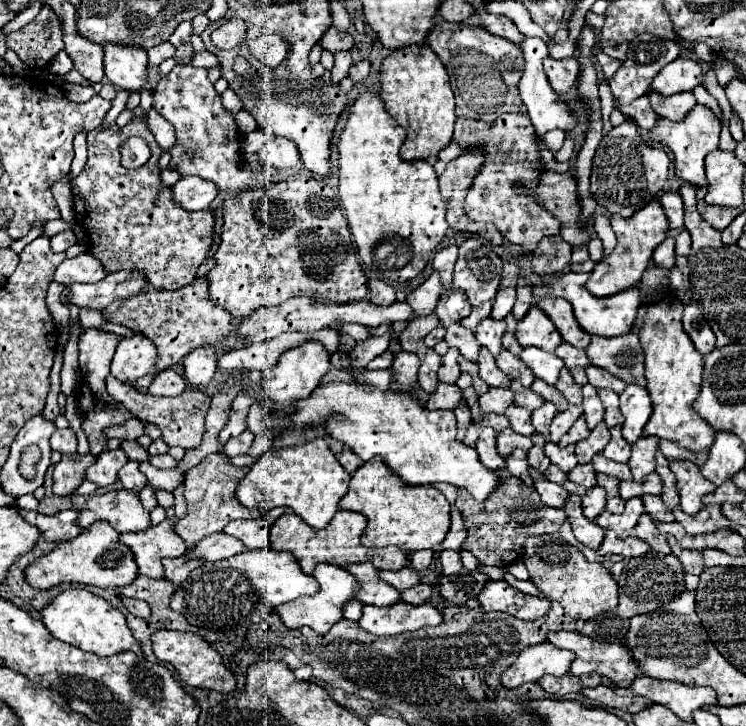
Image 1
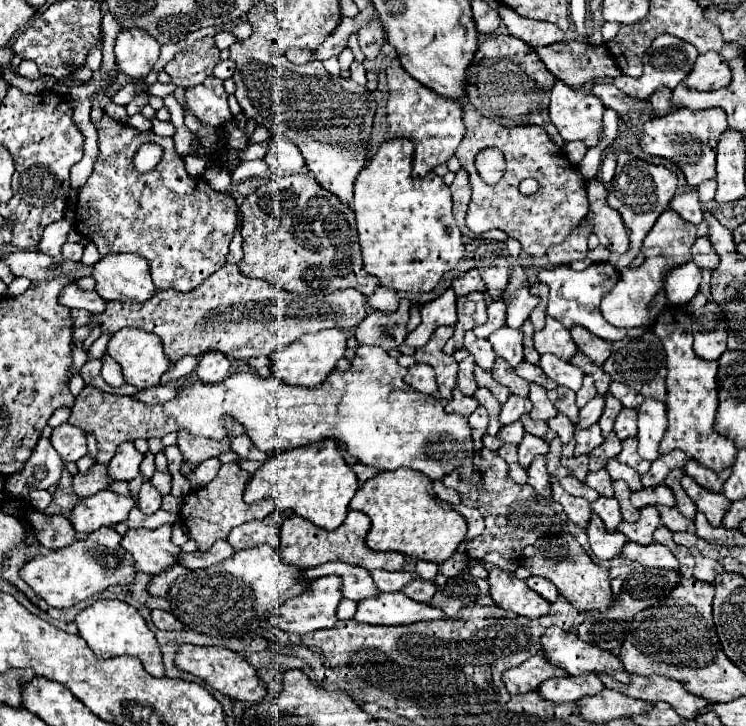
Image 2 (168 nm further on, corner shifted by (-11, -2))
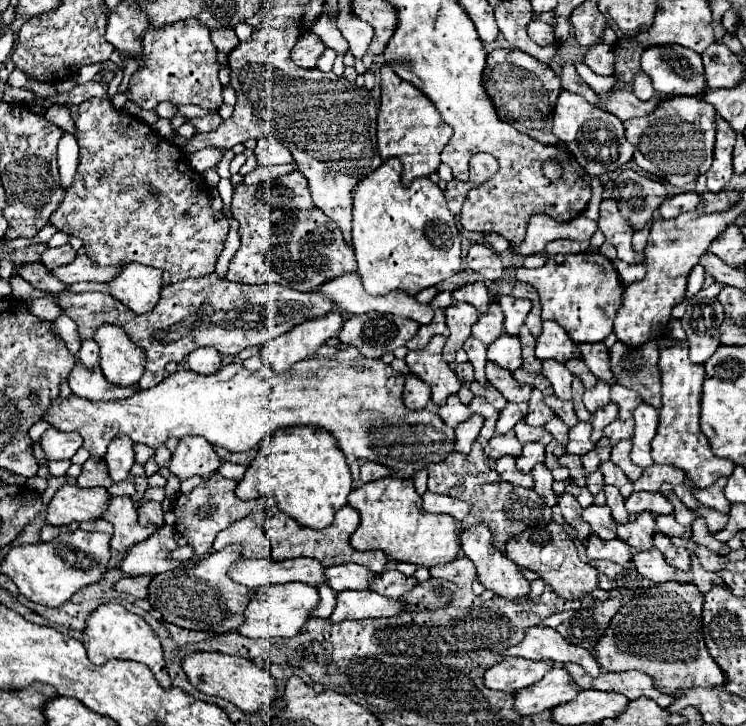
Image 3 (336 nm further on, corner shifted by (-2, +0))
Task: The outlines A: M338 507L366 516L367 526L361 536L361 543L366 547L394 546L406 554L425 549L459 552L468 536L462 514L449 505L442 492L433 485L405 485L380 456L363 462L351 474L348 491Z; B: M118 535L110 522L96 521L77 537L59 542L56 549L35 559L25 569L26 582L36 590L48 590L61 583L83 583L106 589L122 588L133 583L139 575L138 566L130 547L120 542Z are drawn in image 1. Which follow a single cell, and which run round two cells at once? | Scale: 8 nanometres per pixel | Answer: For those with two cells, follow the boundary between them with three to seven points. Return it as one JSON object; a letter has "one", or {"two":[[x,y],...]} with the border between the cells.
{"A":{"two":[[451,506],[448,530],[440,543],[440,548]]},"B":"one"}

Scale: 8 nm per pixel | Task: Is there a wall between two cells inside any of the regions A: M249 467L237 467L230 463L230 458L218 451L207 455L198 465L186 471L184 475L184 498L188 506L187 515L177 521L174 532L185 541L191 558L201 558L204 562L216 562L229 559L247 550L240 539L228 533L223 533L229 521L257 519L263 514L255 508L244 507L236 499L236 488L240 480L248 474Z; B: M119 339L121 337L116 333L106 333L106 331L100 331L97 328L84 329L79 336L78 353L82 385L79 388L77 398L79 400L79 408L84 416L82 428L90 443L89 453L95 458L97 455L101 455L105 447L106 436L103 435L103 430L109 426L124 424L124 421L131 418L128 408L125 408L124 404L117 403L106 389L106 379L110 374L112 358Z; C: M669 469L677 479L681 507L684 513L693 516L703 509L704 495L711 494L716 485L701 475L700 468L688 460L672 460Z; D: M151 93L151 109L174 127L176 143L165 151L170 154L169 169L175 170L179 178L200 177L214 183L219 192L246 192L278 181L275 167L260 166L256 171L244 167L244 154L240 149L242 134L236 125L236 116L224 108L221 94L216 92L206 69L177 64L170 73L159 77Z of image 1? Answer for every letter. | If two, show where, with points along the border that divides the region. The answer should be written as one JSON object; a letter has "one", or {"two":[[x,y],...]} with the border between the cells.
{"A":{"two":[[222,532],[208,534],[188,552]]},"B":"one","C":"one","D":"one"}

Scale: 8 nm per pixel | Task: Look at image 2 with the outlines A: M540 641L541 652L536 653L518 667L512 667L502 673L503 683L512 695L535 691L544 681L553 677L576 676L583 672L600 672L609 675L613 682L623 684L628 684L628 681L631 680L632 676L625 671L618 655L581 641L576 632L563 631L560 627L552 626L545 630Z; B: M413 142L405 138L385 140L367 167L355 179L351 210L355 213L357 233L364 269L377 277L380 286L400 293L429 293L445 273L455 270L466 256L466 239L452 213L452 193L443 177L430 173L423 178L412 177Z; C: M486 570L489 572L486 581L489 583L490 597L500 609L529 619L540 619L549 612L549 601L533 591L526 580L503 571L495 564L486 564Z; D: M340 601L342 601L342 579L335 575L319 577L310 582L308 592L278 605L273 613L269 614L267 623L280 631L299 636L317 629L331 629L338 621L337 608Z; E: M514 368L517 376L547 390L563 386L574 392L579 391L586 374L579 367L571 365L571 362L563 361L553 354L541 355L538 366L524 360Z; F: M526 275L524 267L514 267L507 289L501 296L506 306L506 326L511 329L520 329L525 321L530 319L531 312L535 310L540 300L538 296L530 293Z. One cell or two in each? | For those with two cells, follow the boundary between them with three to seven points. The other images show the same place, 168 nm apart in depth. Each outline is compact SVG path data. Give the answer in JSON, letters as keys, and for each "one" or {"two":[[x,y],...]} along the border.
{"A":{"two":[[541,651],[552,664],[559,666],[568,674]]},"B":"one","C":"one","D":"one","E":{"two":[[538,365],[548,376],[558,385]]},"F":"one"}

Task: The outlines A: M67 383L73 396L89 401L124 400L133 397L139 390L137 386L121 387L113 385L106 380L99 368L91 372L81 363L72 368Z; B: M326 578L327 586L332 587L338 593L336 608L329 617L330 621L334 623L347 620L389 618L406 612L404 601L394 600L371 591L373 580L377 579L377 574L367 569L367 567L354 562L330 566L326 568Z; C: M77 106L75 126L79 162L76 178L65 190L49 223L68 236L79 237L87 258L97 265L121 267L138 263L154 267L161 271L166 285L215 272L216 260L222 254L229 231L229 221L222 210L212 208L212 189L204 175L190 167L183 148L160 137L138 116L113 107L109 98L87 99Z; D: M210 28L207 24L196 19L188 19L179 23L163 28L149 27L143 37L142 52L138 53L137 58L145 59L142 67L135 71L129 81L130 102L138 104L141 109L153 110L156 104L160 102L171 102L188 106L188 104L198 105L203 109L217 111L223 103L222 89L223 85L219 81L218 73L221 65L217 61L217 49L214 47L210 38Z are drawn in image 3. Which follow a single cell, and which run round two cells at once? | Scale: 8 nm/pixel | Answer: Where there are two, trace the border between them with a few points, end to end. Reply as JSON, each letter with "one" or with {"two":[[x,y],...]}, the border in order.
{"A":"one","B":{"two":[[370,590],[346,589],[338,593]]},"C":"one","D":"one"}

